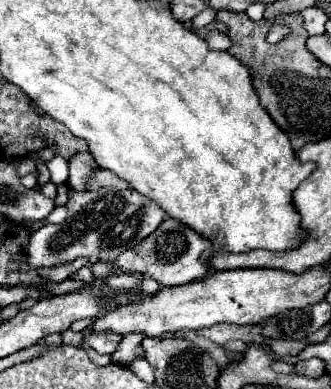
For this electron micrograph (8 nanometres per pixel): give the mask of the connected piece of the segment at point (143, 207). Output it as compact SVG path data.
M100 188L96 192L68 192L68 218L60 226L40 226L30 234L28 260L36 266L54 266L72 262L78 256L98 256L100 260L116 260L122 250L134 248L152 234L166 218L166 212L150 198L136 190Z

